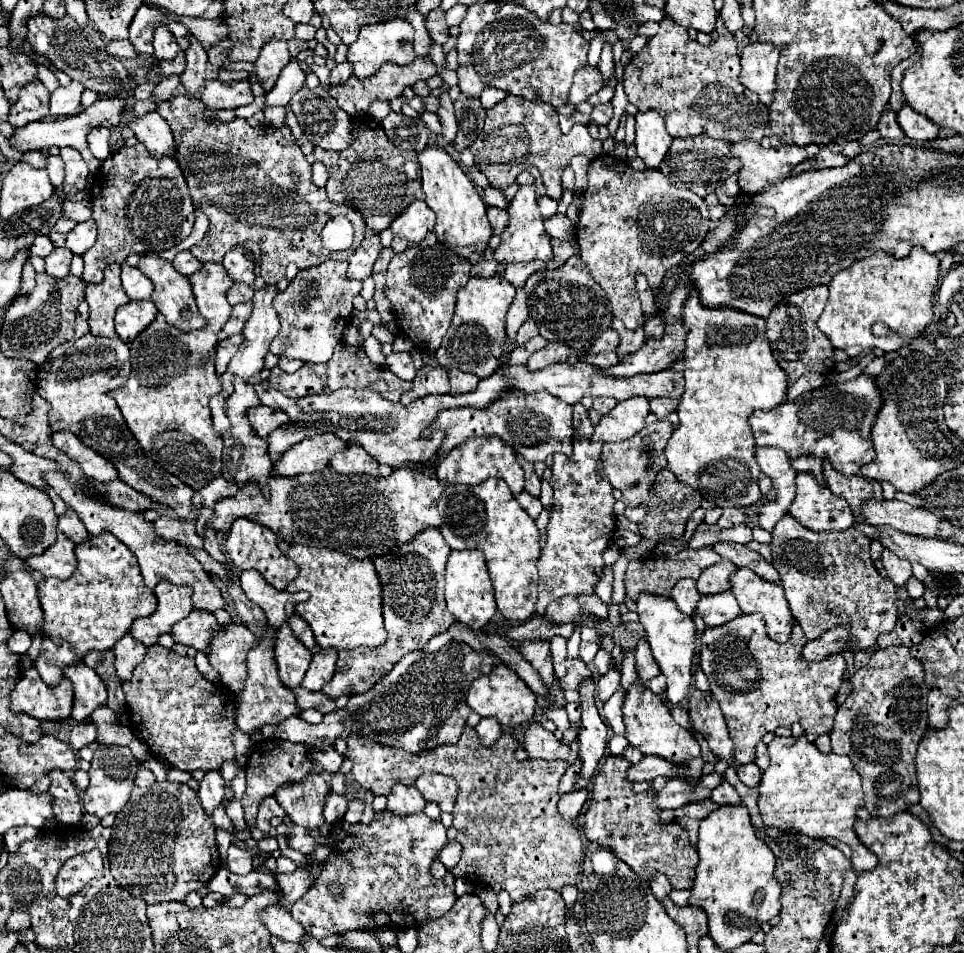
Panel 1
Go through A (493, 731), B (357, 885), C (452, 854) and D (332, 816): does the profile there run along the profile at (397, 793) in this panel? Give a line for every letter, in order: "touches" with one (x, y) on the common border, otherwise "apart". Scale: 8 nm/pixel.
A: apart
B: touches (402, 815)
C: apart
D: apart

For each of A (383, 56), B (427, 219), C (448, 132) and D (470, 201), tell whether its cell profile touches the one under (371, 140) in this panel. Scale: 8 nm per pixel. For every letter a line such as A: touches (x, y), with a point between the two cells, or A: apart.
A: apart
B: touches (404, 209)
C: apart
D: touches (420, 176)

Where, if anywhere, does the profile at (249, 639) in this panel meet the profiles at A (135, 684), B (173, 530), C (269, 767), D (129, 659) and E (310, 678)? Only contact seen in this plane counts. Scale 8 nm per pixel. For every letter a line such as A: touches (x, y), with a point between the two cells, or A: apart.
A: touches (227, 688)
B: apart
C: apart
D: apart
E: apart

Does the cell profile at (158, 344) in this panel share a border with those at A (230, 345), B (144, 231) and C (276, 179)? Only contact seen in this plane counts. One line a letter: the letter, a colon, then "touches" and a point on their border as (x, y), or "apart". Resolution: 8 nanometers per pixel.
A: touches (214, 360)
B: apart
C: touches (212, 261)

